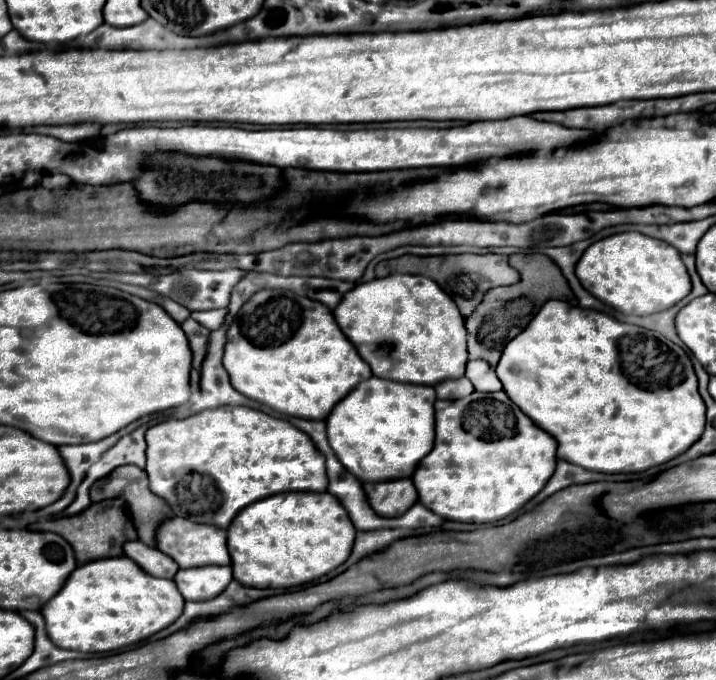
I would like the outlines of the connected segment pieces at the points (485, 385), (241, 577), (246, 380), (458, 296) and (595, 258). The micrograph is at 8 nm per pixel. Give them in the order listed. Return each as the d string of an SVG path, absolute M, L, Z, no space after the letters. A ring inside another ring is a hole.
M469 361L467 363L467 377L473 383L475 391L493 393L493 391L503 389L497 373L487 365L487 361Z
M279 493L249 505L227 529L233 577L247 587L289 589L315 581L347 561L355 527L347 511L325 493Z
M263 289L251 297L227 333L227 345L223 365L231 377L231 385L245 397L259 401L279 413L323 421L331 409L359 383L369 379L373 373L369 365L359 357L357 349L343 337L339 325L333 319L331 309L311 301L307 297L293 295L281 289Z
M403 255L399 259L381 261L375 267L377 277L385 277L391 273L411 273L411 275L425 275L433 279L447 295L453 297L463 317L471 315L479 305L479 293L501 285L511 285L519 281L519 273L507 263L507 255L443 255L443 257L417 257L417 255Z
M637 231L617 233L587 247L575 273L593 297L599 297L599 301L625 315L653 315L665 311L691 291L691 279L681 261L681 253Z

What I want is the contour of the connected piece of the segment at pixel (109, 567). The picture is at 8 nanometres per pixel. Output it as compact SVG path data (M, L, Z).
M129 557L97 559L71 573L63 589L41 609L47 635L61 649L109 653L149 639L183 613L183 597L175 581L145 573Z

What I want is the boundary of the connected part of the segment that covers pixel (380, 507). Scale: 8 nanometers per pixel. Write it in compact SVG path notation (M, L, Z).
M411 479L387 481L387 483L365 483L363 485L369 505L381 517L401 517L411 505L417 503L415 485Z

